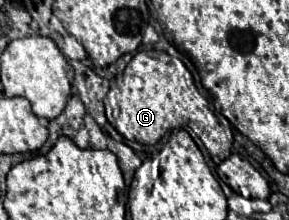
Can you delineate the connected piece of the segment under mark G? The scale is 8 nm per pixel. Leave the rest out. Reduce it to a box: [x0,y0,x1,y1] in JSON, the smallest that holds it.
[106,51,233,165]

